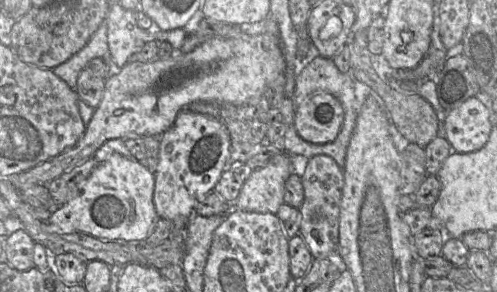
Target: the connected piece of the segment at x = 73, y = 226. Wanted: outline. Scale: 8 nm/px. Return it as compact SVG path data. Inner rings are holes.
M114 153L95 167L72 200L52 212L47 221L48 228L57 234L85 233L109 242L144 242L152 232L153 224L158 218L153 202L154 187L154 173L135 159L128 159Z

